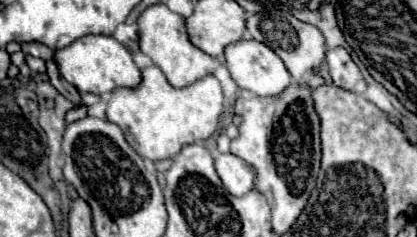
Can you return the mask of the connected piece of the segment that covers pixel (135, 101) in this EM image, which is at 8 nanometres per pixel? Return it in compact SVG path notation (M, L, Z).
M152 65L142 69L142 81L138 87L116 87L112 91L106 115L108 121L124 131L126 141L138 155L150 161L160 161L170 159L188 143L208 139L218 127L222 103L222 87L214 75L206 75L188 87L176 89L166 81L164 73Z

